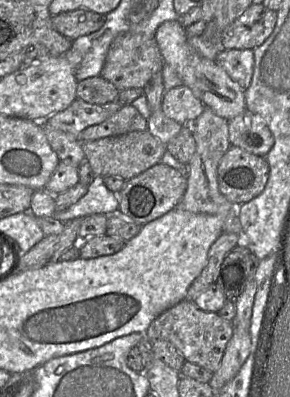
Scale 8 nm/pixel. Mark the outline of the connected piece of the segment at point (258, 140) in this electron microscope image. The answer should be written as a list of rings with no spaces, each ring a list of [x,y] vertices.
[[[246,110],[228,121],[231,146],[254,155],[267,155],[274,144],[274,137],[261,116]]]

